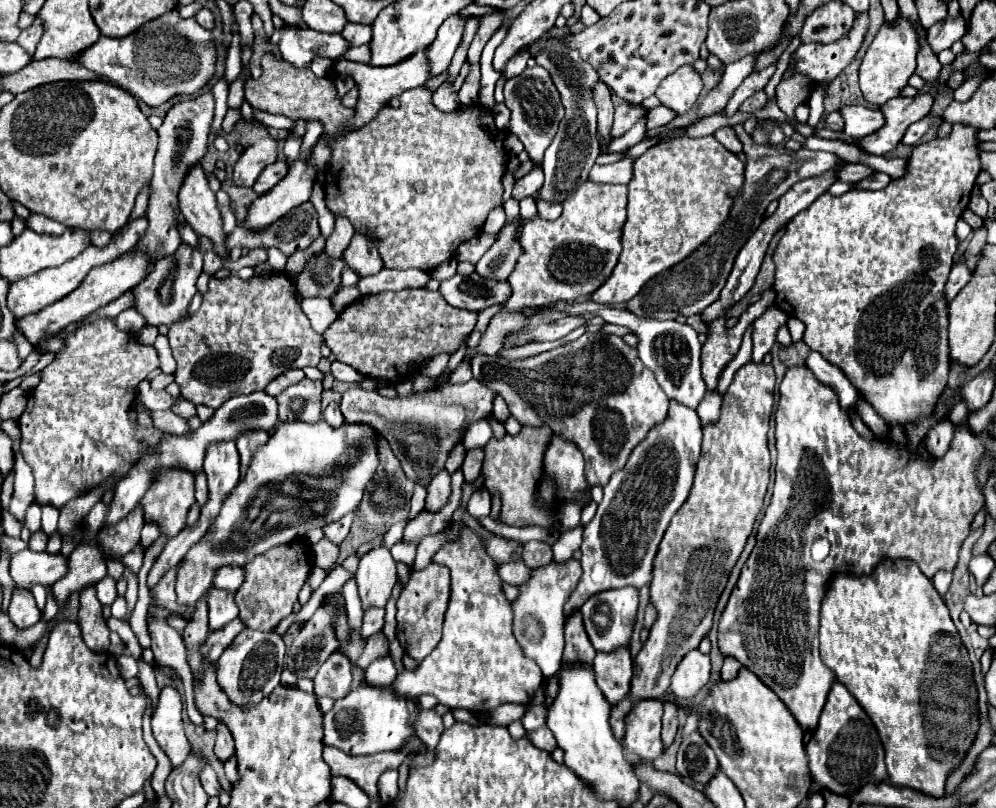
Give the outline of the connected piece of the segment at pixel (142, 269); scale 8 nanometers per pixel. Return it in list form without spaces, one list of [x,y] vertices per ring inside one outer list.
[[[128,252],[128,254],[116,258],[116,260],[110,262],[110,264],[98,266],[98,268],[94,268],[94,270],[86,276],[84,284],[80,284],[80,288],[76,288],[76,292],[72,292],[72,296],[66,296],[64,300],[58,300],[56,304],[50,304],[48,308],[44,308],[44,312],[36,312],[36,314],[32,314],[32,316],[24,316],[24,320],[18,320],[18,322],[16,322],[16,328],[24,334],[24,338],[26,338],[32,346],[36,346],[38,342],[46,340],[48,336],[54,336],[54,334],[62,332],[68,324],[74,324],[74,322],[84,320],[88,314],[96,312],[98,308],[102,308],[102,306],[110,304],[112,300],[120,298],[124,292],[132,290],[132,288],[146,276],[148,262],[150,262],[148,254],[144,254],[144,252],[132,254],[132,252]]]

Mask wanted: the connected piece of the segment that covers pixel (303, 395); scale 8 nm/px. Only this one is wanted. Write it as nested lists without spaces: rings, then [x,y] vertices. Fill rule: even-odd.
[[[308,378],[286,388],[278,400],[278,416],[282,422],[318,422],[320,420],[320,394],[322,382],[312,382]]]

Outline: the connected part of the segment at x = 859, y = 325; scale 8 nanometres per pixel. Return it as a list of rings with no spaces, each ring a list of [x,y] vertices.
[[[962,124],[952,126],[952,132],[946,138],[934,138],[926,144],[920,144],[914,148],[910,160],[908,160],[908,170],[906,176],[892,180],[888,188],[884,190],[850,190],[842,196],[832,196],[830,192],[822,194],[816,198],[806,210],[796,214],[786,230],[784,236],[778,242],[778,248],[774,252],[774,262],[776,262],[776,280],[774,280],[774,292],[776,300],[774,304],[784,310],[786,314],[792,314],[800,318],[806,324],[804,332],[804,342],[810,346],[810,350],[822,354],[830,364],[840,368],[852,386],[858,390],[858,394],[872,404],[872,408],[878,412],[880,418],[884,418],[890,426],[906,426],[914,418],[928,416],[940,398],[940,394],[946,388],[948,380],[948,368],[950,368],[950,350],[948,350],[948,300],[944,296],[944,286],[952,268],[952,258],[958,248],[958,236],[956,236],[956,222],[960,214],[966,210],[970,202],[972,188],[976,184],[976,176],[980,172],[980,140],[976,136],[976,128],[964,128]]]

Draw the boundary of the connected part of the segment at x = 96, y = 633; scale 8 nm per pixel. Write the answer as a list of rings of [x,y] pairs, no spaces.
[[[86,586],[80,594],[78,626],[82,628],[80,632],[84,636],[84,644],[88,644],[92,652],[108,652],[110,630],[102,618],[102,606],[96,598],[94,586]]]

